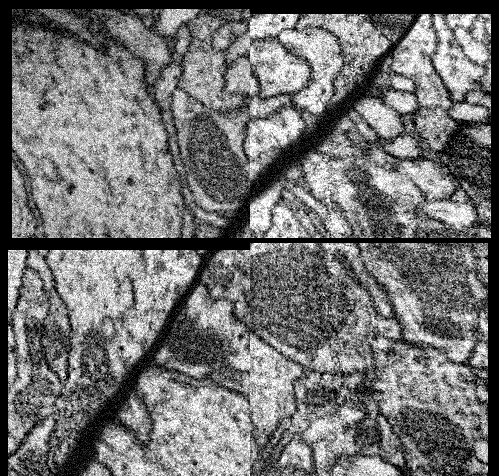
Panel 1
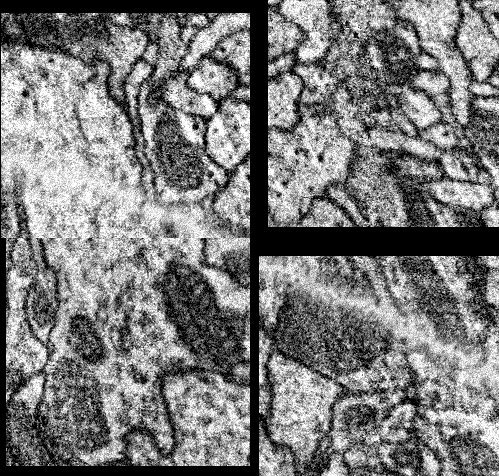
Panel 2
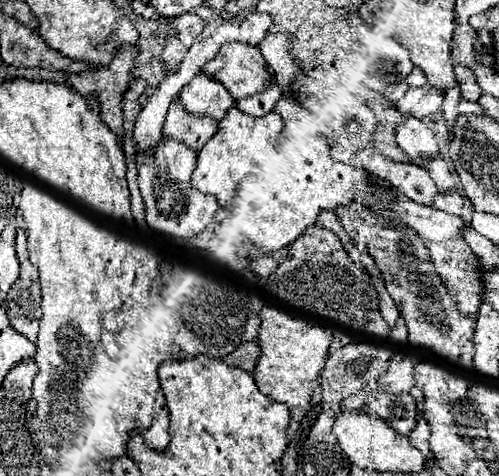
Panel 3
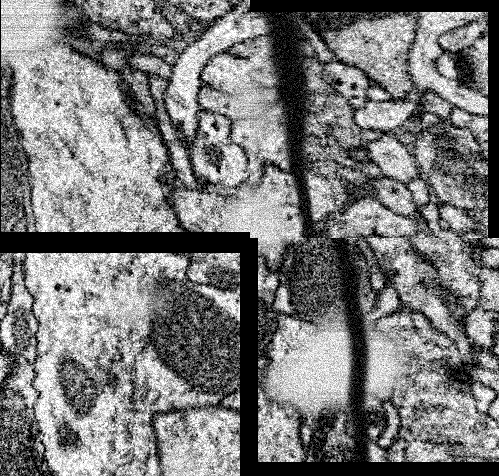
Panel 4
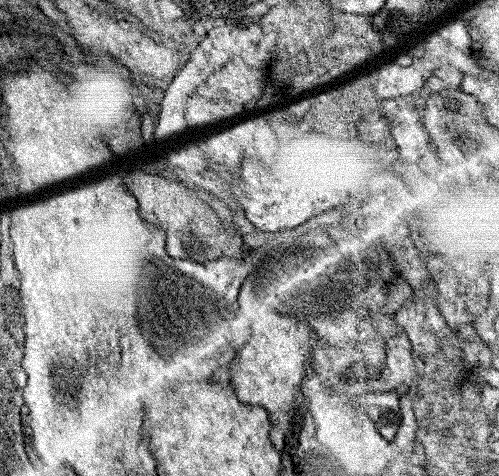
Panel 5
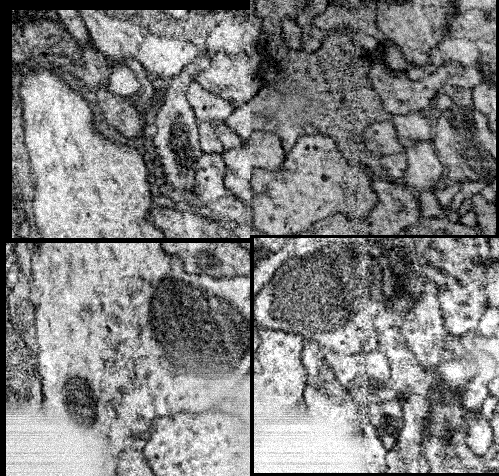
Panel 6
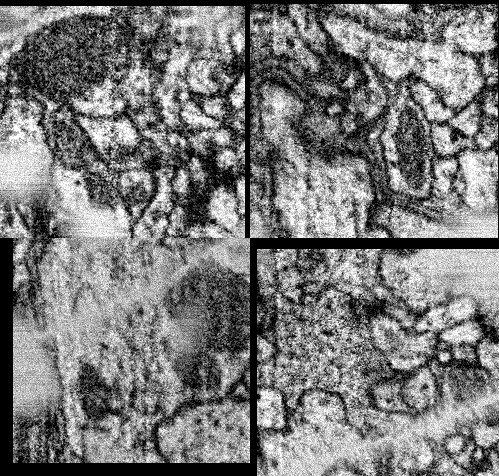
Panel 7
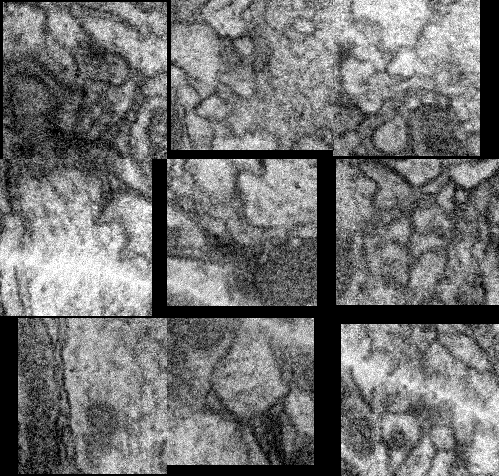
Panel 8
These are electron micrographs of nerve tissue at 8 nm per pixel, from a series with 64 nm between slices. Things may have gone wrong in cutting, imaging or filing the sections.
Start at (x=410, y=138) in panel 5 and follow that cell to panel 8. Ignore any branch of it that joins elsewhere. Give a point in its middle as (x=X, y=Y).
(x=422, y=166)

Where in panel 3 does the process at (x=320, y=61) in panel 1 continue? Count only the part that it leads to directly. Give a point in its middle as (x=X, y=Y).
(x=275, y=49)

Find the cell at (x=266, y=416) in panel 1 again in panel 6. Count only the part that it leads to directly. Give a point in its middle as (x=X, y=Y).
(x=274, y=384)

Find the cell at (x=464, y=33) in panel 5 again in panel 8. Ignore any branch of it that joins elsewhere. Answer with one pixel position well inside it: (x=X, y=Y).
(x=407, y=64)

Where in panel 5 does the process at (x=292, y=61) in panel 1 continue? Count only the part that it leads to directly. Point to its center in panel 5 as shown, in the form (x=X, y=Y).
(x=235, y=84)

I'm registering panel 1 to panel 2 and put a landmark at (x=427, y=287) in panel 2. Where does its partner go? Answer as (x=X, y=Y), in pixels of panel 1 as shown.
(x=404, y=270)

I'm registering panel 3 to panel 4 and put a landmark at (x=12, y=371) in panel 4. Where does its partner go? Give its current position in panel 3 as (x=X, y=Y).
(x=13, y=349)

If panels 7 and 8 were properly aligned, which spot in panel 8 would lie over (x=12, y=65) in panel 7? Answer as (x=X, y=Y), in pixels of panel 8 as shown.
(x=235, y=287)

